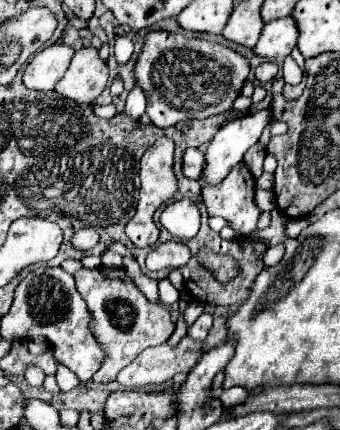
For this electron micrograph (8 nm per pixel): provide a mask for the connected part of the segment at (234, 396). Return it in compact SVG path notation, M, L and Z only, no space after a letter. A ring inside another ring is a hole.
M218 373L214 377L214 383L212 383L212 395L222 399L224 401L224 407L234 407L234 405L240 405L242 401L246 401L248 397L252 397L252 391L244 389L244 387L232 387L230 389L222 389L222 381L224 381L224 373Z

